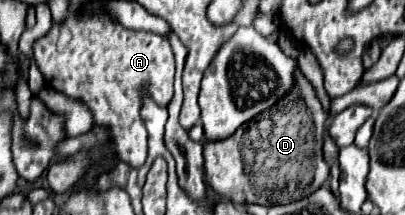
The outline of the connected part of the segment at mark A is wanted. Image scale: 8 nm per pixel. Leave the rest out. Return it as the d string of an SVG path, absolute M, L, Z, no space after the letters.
M68 18L62 26L72 34L68 46L58 50L60 24L54 24L44 38L36 40L36 64L52 90L62 92L90 108L92 126L104 126L110 130L108 144L112 152L94 156L92 148L84 148L70 158L52 164L46 178L50 190L58 194L68 192L74 184L78 184L104 156L126 162L132 168L140 168L148 150L148 132L140 118L142 86L148 84L148 92L162 108L166 108L174 96L174 54L170 44L166 44L166 40L160 36L126 30L120 24L114 24L110 18Z

